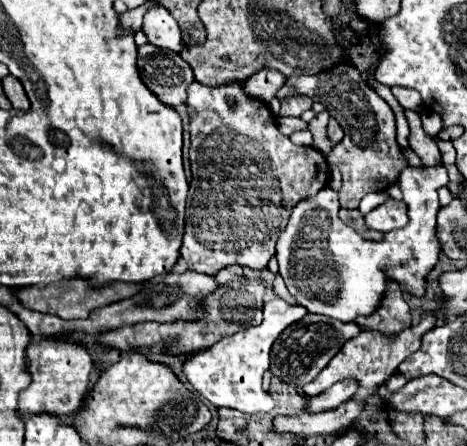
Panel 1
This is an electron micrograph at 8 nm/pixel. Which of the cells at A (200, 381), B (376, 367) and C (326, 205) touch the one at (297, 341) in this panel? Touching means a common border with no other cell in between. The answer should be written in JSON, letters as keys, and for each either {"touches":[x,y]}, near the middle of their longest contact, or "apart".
{"A":{"touches":[278,337]},"B":{"touches":[333,357]},"C":{"touches":[332,317]}}

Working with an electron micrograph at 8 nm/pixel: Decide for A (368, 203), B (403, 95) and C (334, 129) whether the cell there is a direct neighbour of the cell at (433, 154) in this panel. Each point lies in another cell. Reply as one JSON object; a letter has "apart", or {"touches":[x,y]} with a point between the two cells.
{"A":"apart","B":{"touches":[413,109]},"C":"apart"}

